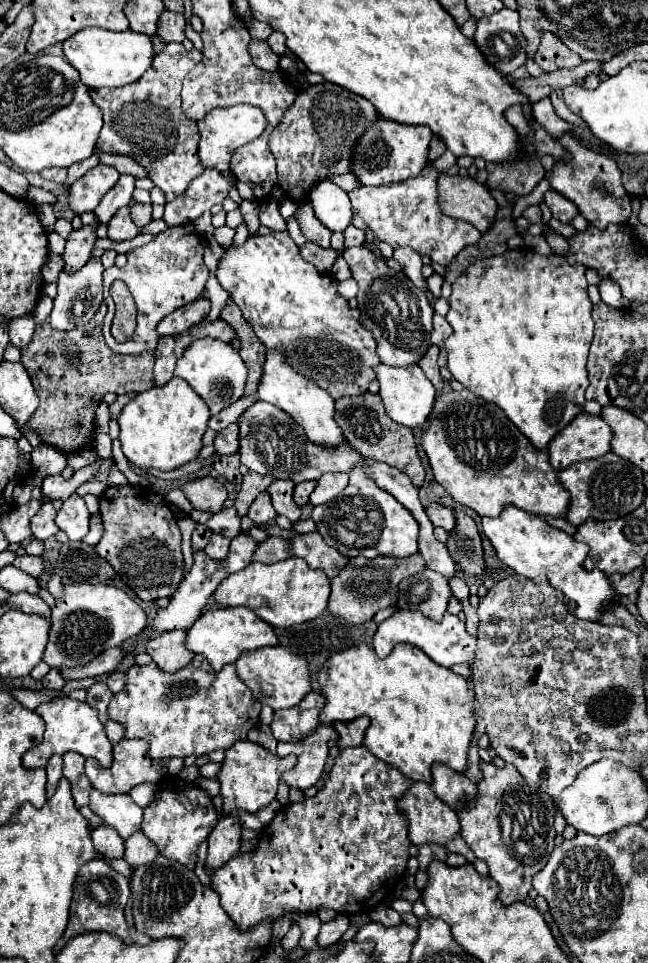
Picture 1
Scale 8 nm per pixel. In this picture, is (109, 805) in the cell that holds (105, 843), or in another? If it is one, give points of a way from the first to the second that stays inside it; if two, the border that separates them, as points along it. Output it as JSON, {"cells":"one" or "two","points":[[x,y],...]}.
{"cells":"two","points":[[103,824],[108,825],[108,827],[112,827],[112,829],[115,829],[118,832],[118,835],[120,835],[120,837],[123,837],[125,840]]}

